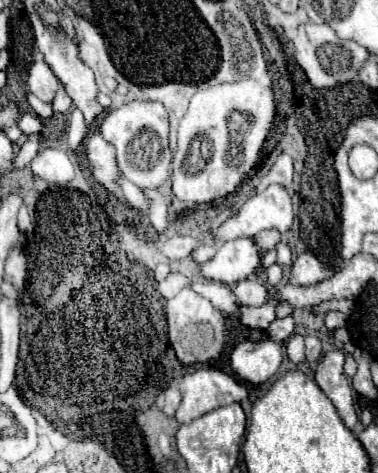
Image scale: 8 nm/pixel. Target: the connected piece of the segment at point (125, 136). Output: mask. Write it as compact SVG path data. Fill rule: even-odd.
M132 101L110 109L100 125L100 133L116 147L118 167L128 181L140 189L160 189L168 181L172 151L168 147L168 113L162 103Z

